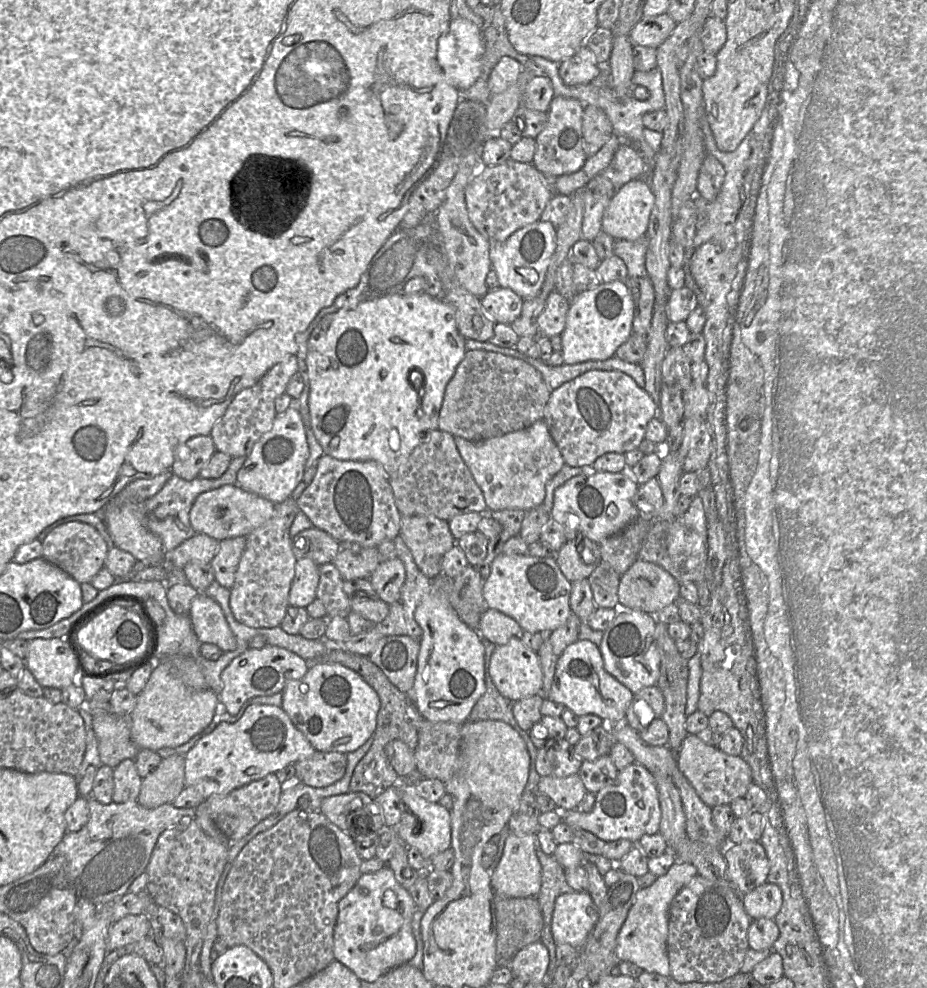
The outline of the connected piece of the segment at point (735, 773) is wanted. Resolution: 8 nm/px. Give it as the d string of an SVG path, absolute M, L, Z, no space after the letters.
M688 734L686 736L677 751L677 763L679 770L693 786L701 800L711 808L722 804L731 804L733 800L743 798L753 782L751 769L740 755L730 755L718 747L707 745L697 735Z

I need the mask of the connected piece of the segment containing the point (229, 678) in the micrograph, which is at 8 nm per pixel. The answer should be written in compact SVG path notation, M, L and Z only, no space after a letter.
M279 646L248 648L235 657L221 672L222 689L218 693L219 702L224 705L228 714L235 716L246 701L257 696L282 692L288 681L302 678L309 666L309 662Z

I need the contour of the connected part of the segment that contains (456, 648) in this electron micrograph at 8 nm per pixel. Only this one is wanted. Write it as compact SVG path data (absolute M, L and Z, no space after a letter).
M432 581L432 590L424 595L421 602L417 606L414 612L414 618L417 624L422 629L422 636L420 638L420 649L418 653L418 664L417 671L414 678L414 685L412 688L412 702L415 704L419 713L431 721L443 721L443 722L454 722L454 723L464 723L467 721L472 708L478 701L478 699L485 693L485 670L484 670L484 645L482 643L482 638L477 630L473 630L468 627L455 613L449 604L448 600L445 598L444 594L440 590L435 590Z

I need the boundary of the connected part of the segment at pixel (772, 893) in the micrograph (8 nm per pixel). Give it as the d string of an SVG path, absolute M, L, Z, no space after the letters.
M766 882L742 896L742 903L752 919L774 919L782 906L782 891L776 884Z

